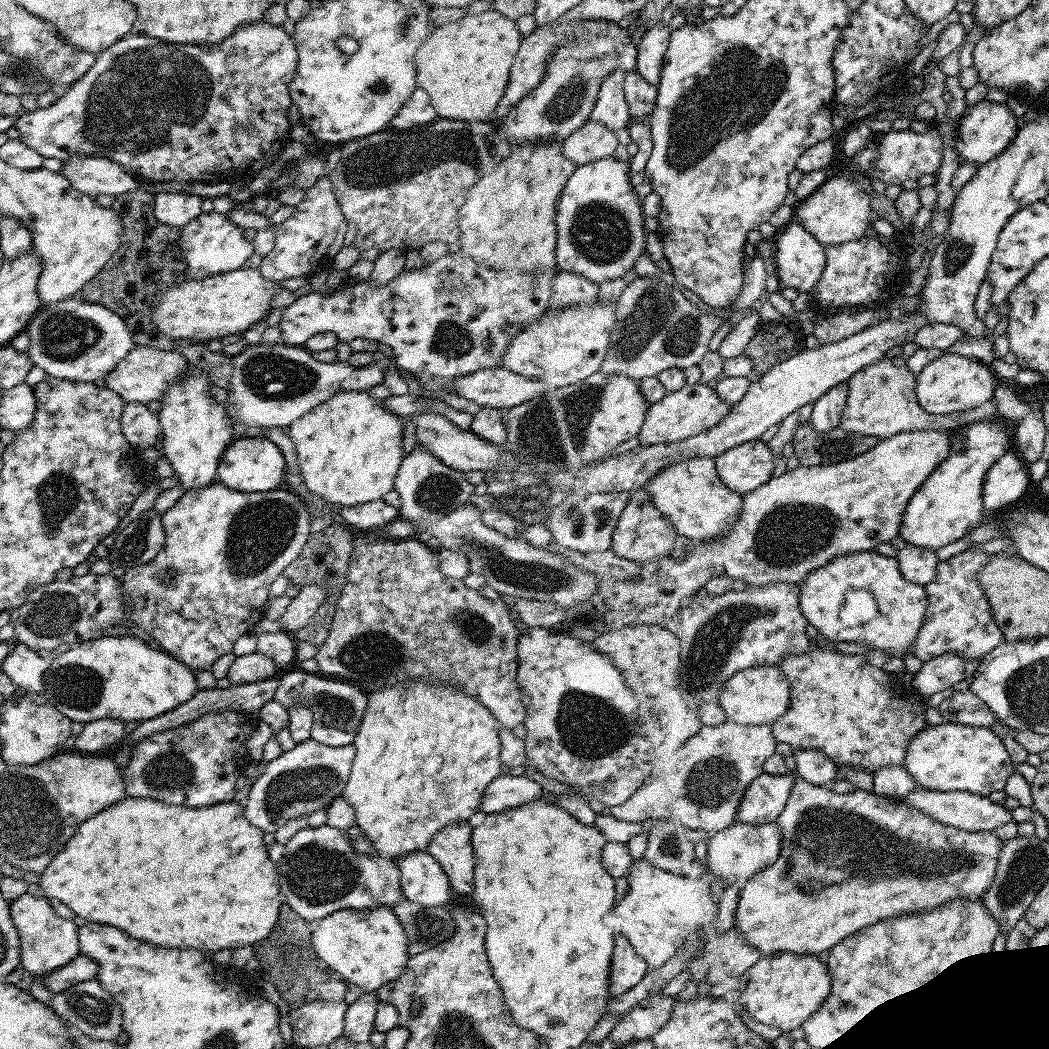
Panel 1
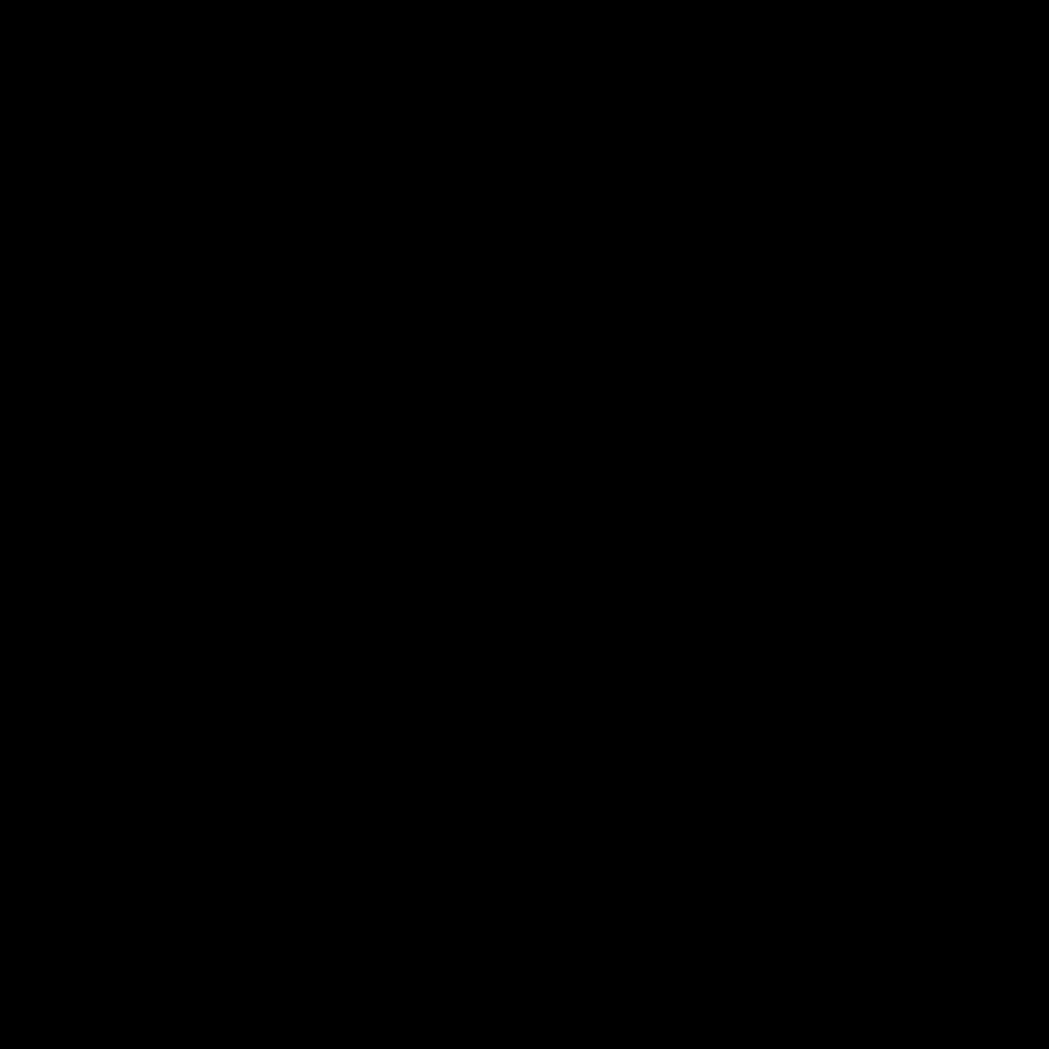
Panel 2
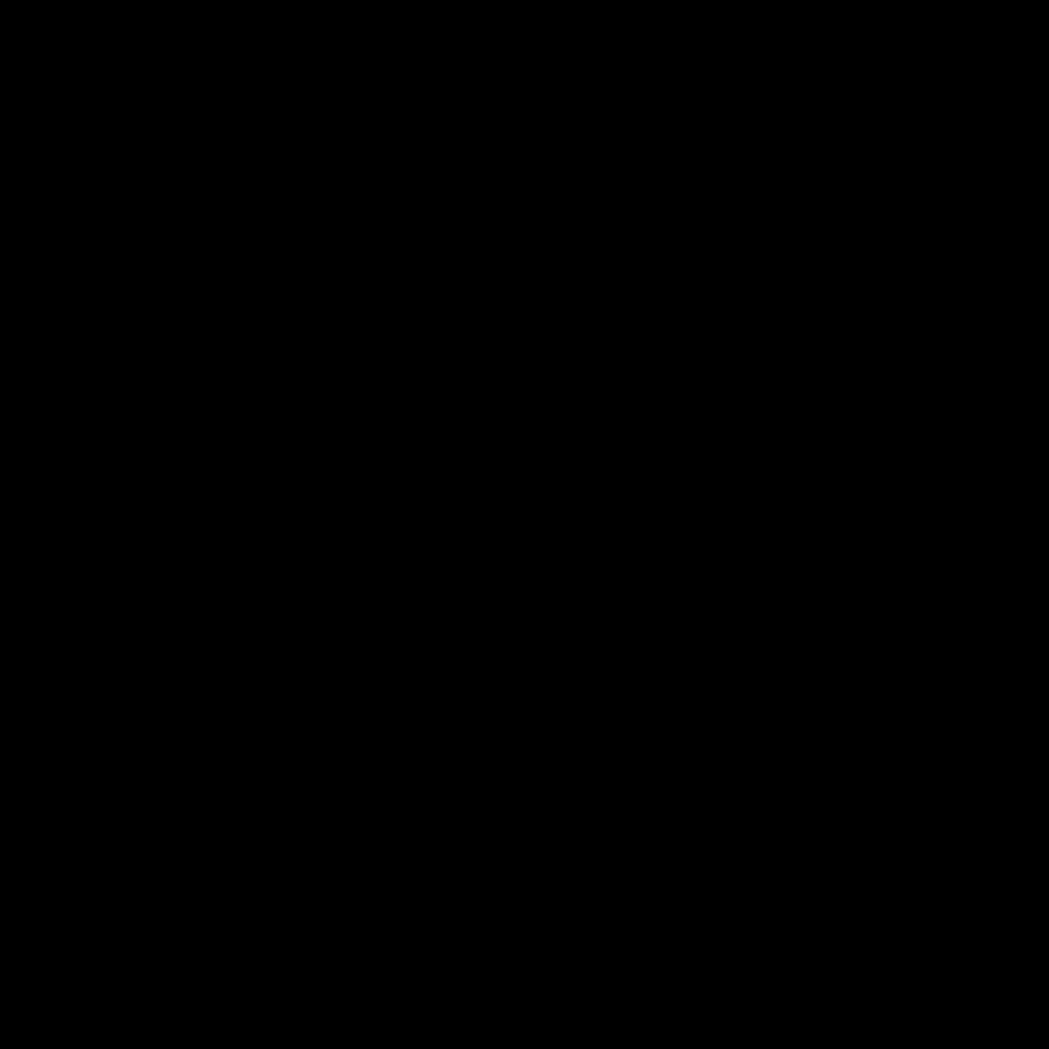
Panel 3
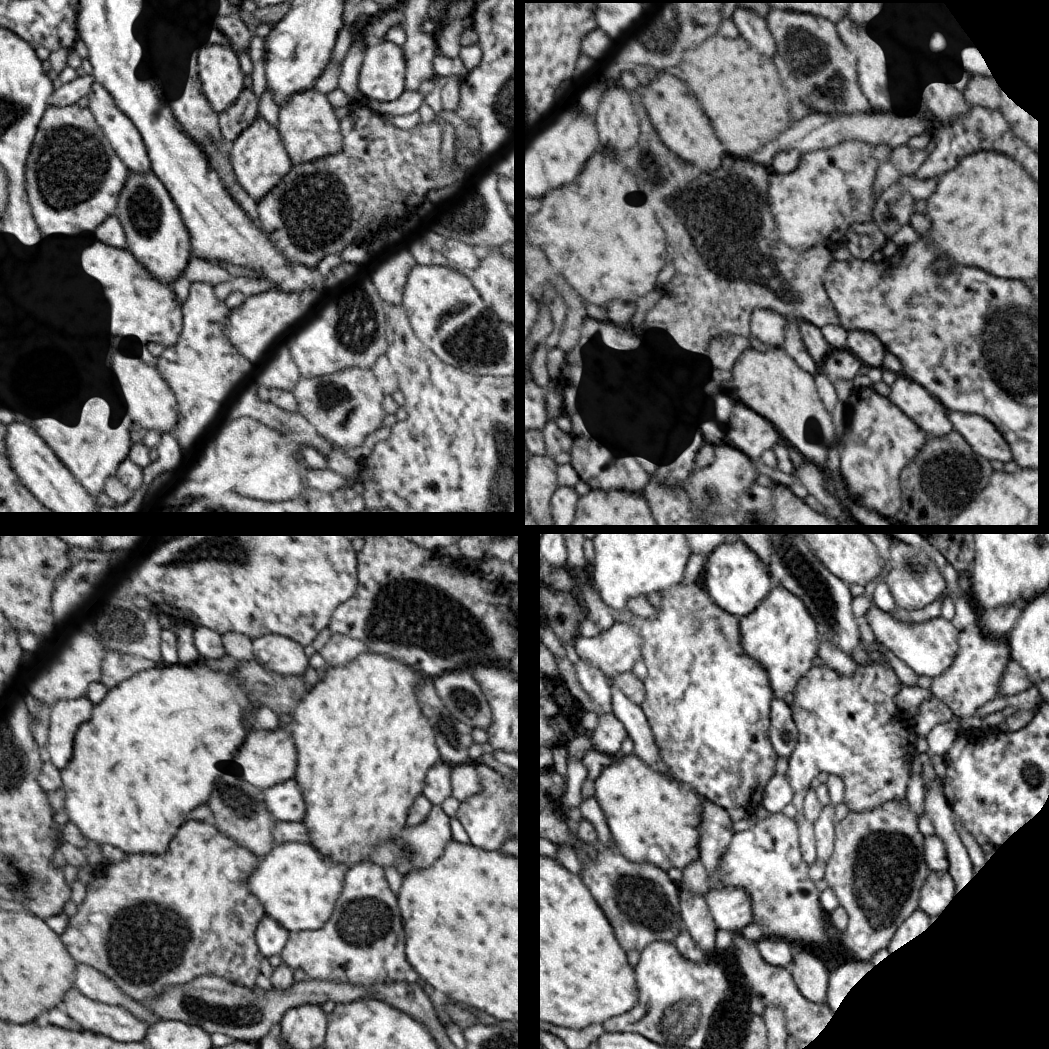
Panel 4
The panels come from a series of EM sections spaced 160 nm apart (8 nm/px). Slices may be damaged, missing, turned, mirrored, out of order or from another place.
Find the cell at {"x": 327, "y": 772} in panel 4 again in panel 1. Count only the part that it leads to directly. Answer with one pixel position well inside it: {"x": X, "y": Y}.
{"x": 423, "y": 753}

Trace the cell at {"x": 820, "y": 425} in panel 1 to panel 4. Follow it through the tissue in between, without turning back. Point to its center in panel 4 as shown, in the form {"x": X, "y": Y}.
{"x": 307, "y": 125}

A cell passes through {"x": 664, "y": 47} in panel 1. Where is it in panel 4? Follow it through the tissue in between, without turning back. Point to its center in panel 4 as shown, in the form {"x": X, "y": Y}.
{"x": 621, "y": 16}

